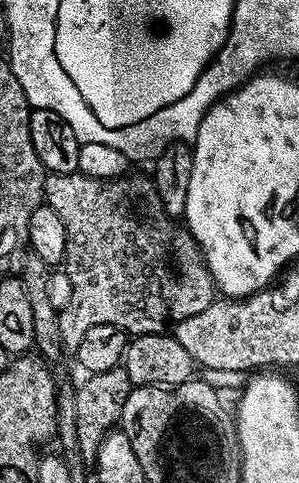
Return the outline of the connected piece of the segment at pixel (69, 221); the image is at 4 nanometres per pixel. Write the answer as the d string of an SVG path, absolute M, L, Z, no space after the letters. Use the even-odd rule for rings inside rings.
M78 172L73 174L47 174L44 180L44 199L46 205L53 208L53 212L57 212L57 216L61 216L61 224L65 224L66 230L66 248L63 261L63 271L69 276L71 282L71 299L67 306L58 311L59 320L58 327L61 328L61 338L66 349L74 350L79 347L82 337L90 328L96 327L97 324L113 324L115 327L121 327L130 335L147 335L162 333L168 326L167 320L171 315L172 321L187 319L189 316L197 316L197 312L201 312L204 308L209 308L209 304L213 304L217 300L217 287L213 276L207 267L207 261L203 258L203 254L199 250L197 240L187 229L182 221L171 218L161 204L161 196L157 192L154 181L150 177L147 178L143 174L134 174L128 172L120 174L118 178L94 178L93 176L85 176ZM119 198L131 198L131 206L135 210L139 210L139 214L127 214L127 210L123 207L123 202Z

